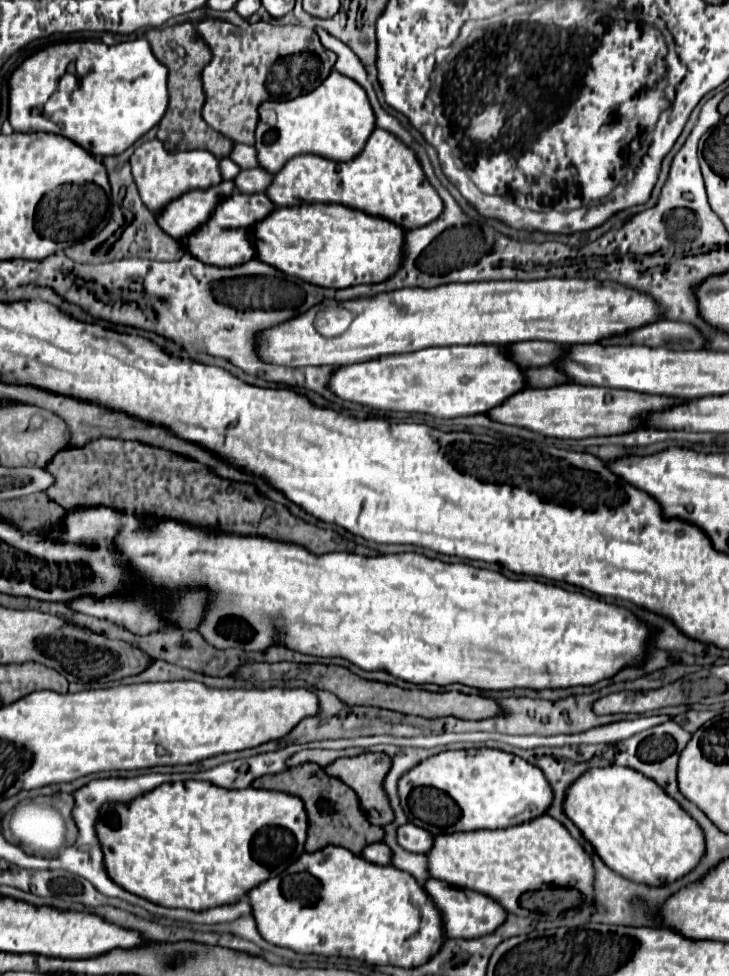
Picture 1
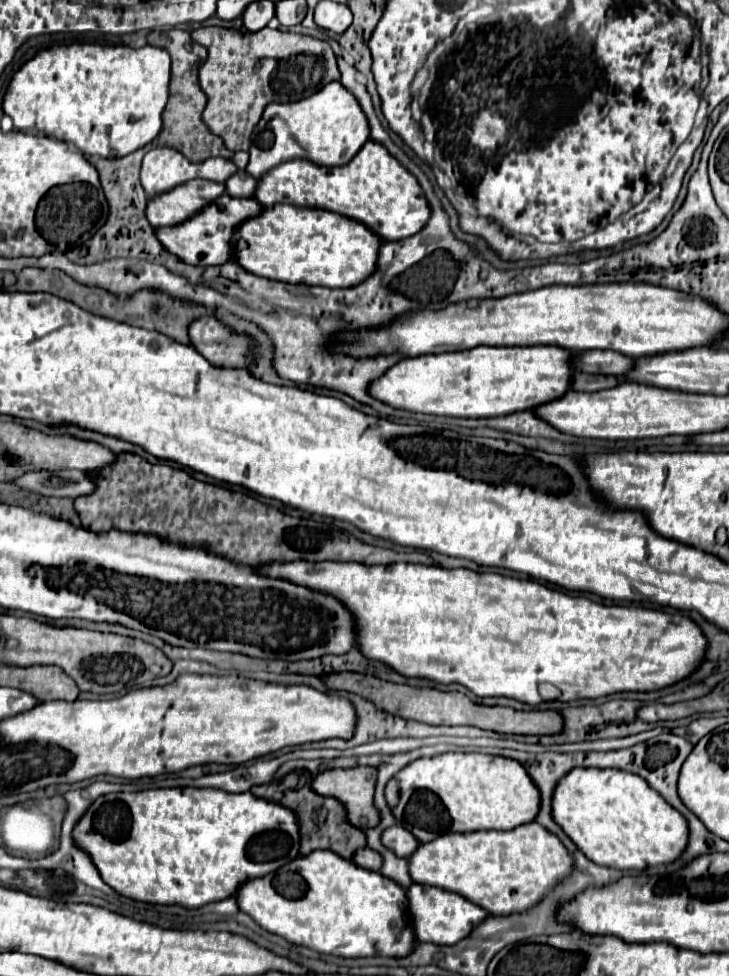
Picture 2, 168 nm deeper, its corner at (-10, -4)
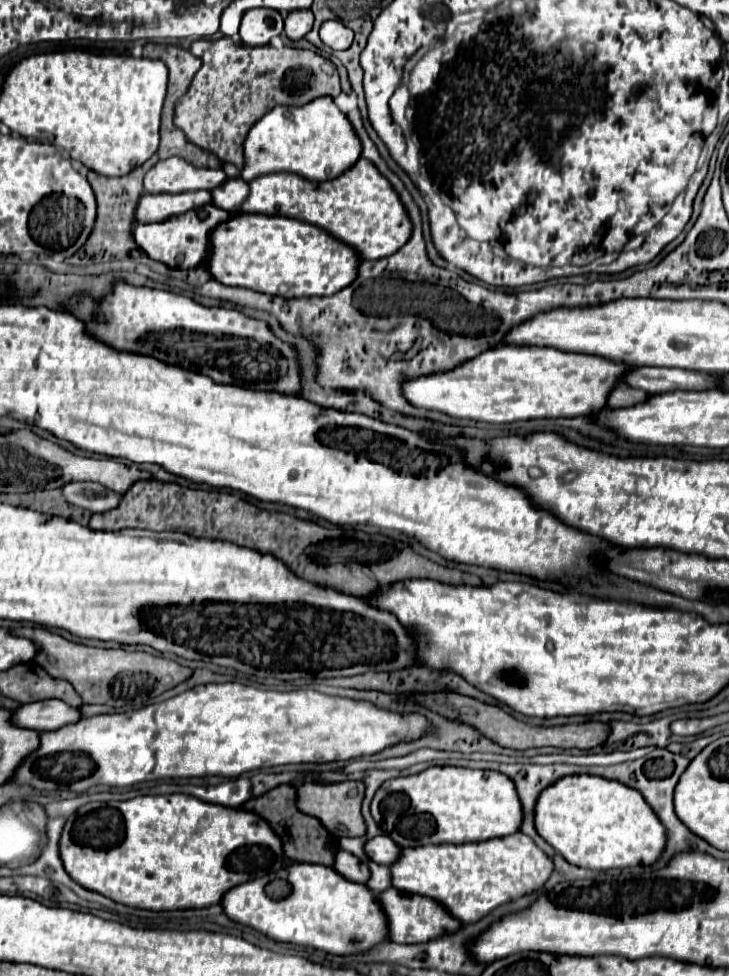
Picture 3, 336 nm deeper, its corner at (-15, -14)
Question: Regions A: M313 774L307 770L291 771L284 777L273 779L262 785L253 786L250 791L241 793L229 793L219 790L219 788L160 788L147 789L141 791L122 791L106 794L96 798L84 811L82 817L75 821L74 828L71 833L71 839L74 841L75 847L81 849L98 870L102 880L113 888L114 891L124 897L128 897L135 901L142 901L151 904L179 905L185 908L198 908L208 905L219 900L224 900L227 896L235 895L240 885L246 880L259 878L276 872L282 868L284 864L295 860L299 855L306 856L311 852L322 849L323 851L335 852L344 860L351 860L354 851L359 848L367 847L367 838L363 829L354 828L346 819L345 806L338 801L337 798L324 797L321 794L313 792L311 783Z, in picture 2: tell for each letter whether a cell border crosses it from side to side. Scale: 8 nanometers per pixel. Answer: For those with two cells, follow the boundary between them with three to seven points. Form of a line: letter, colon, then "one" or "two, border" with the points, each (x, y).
A: two, border (249, 791), (258, 797), (279, 803), (293, 813), (298, 826), (299, 854)

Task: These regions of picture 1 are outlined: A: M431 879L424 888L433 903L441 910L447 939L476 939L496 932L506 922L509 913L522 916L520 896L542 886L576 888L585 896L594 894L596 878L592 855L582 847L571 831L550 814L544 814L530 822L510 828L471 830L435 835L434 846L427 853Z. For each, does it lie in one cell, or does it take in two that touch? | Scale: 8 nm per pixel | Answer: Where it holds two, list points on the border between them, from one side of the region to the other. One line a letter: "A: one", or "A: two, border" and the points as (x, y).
A: two, border (431, 879), (437, 878), (454, 886), (467, 887), (470, 890), (490, 895), (509, 912)

